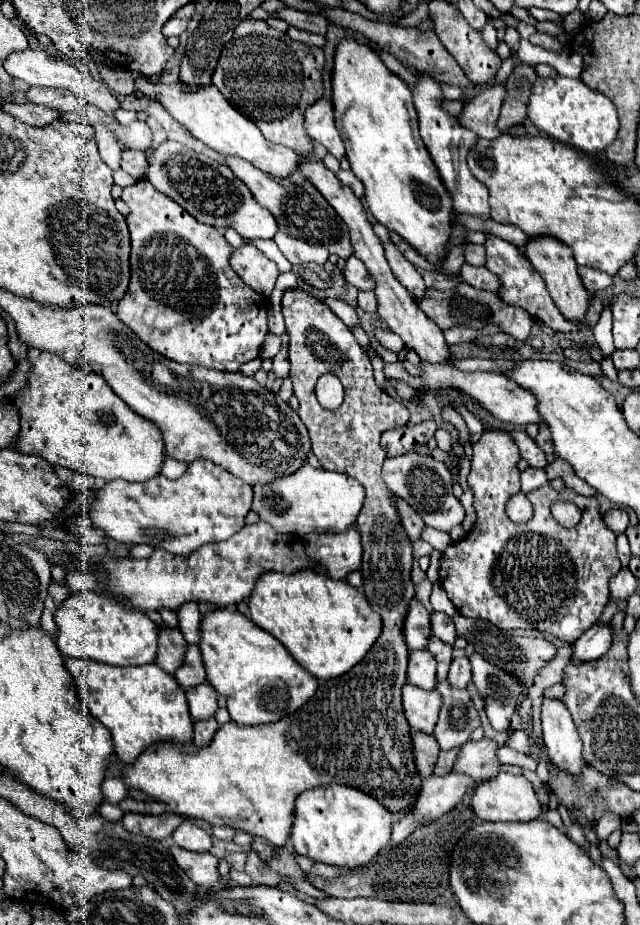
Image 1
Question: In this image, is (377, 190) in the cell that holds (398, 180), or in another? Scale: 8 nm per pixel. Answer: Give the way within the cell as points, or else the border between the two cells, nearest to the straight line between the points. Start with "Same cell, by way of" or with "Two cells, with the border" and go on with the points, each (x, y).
Same cell, by way of (387, 189)

